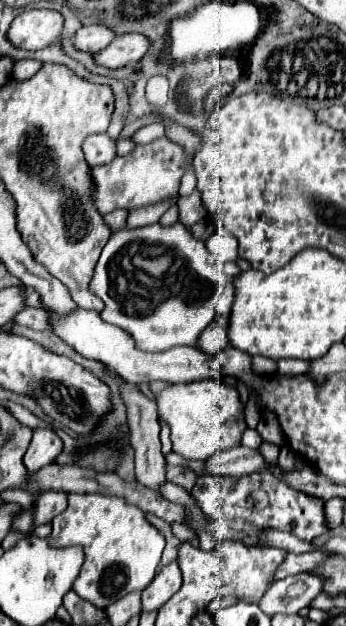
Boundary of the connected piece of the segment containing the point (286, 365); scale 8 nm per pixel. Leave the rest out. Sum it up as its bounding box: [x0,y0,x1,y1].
[277,360,309,374]

